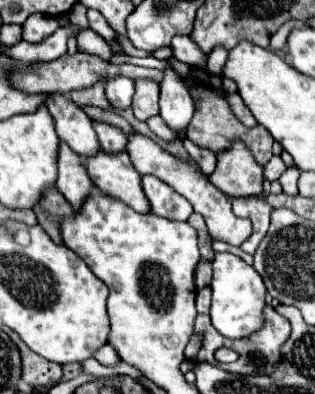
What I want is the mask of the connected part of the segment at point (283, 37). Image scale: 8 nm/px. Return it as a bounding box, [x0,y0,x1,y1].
[269,20,299,50]

